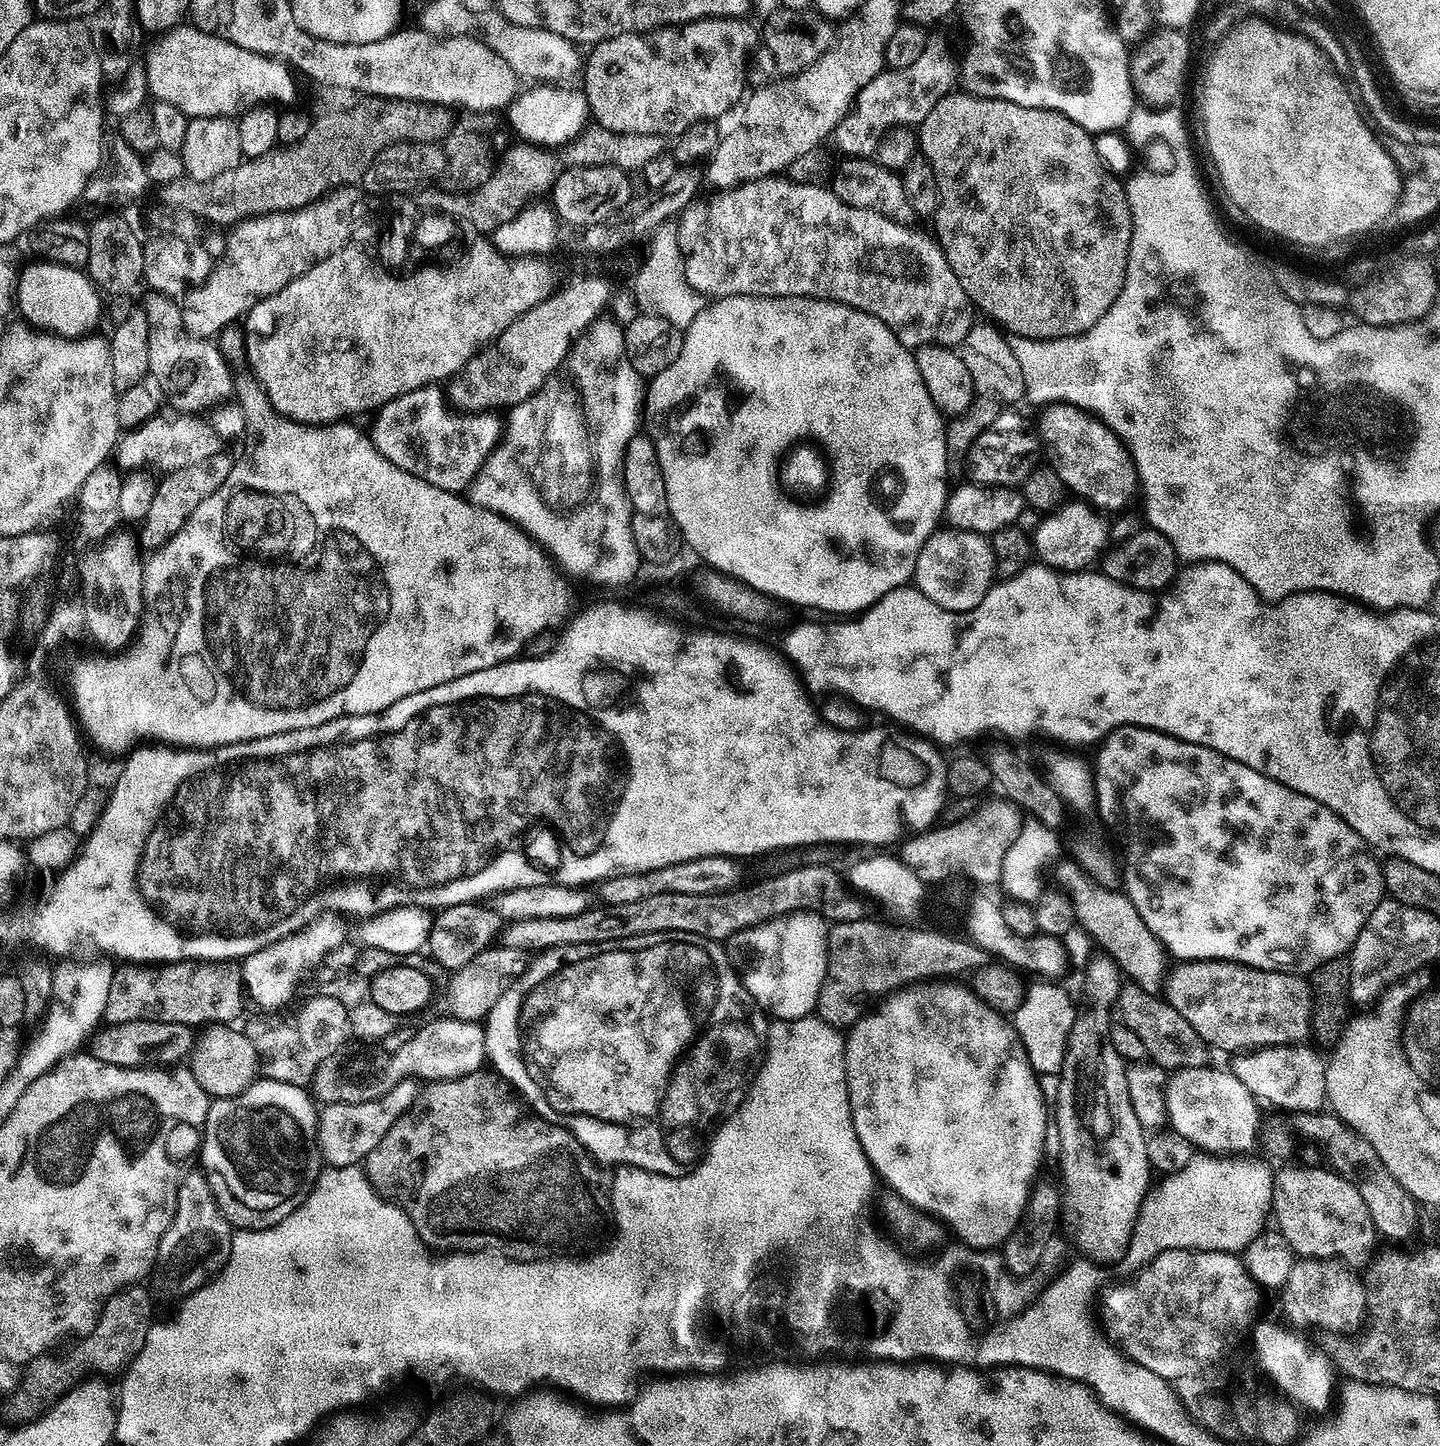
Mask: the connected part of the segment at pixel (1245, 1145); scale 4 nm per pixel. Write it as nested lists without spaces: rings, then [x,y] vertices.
[[[1212,1067],[1178,1068],[1169,1075],[1166,1106],[1171,1131],[1182,1134],[1201,1153],[1251,1153],[1262,1128],[1261,1105],[1232,1071]]]

